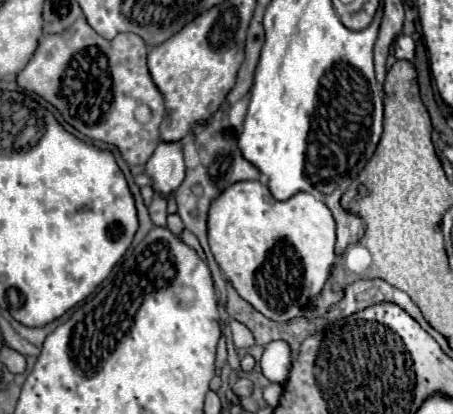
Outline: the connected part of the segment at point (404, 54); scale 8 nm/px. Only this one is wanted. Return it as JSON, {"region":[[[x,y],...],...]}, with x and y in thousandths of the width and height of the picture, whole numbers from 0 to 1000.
{"region":[[[883,85],[870,104],[870,133],[874,133],[874,143],[909,147],[914,143],[914,99],[909,99],[909,89]]]}

